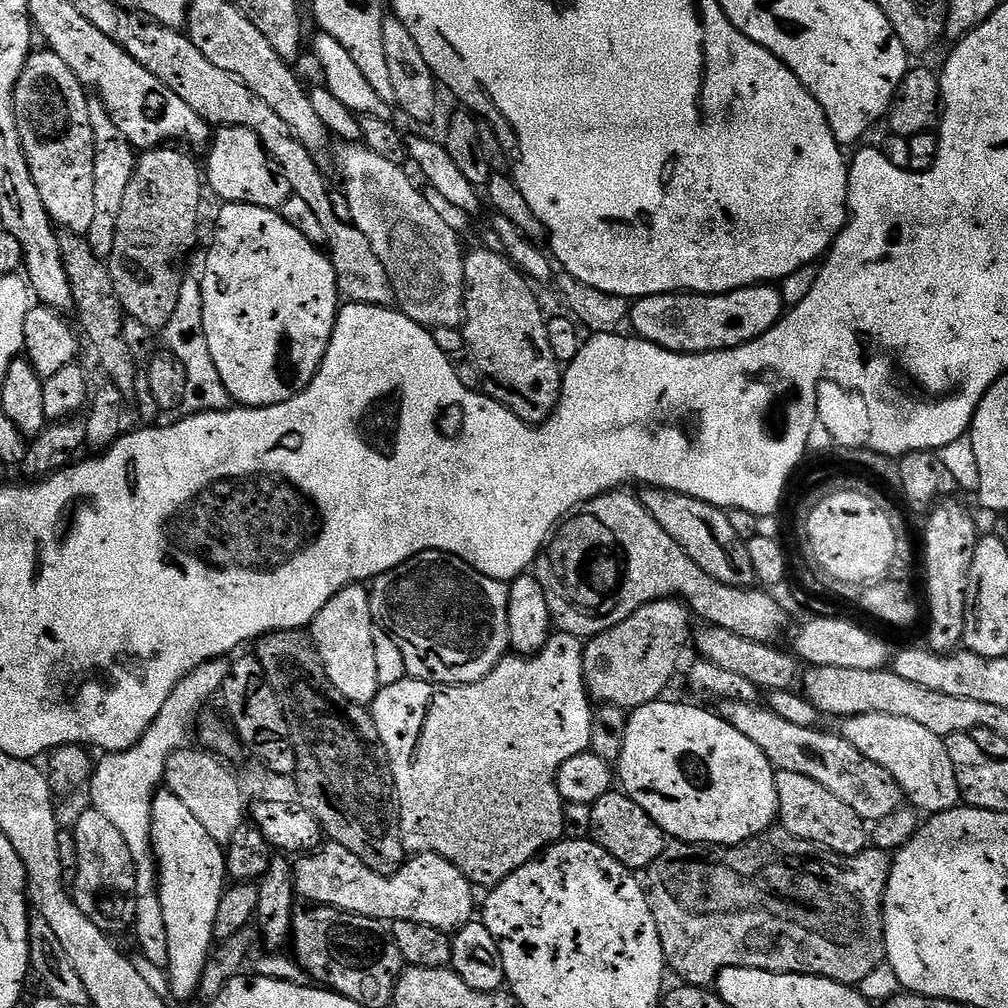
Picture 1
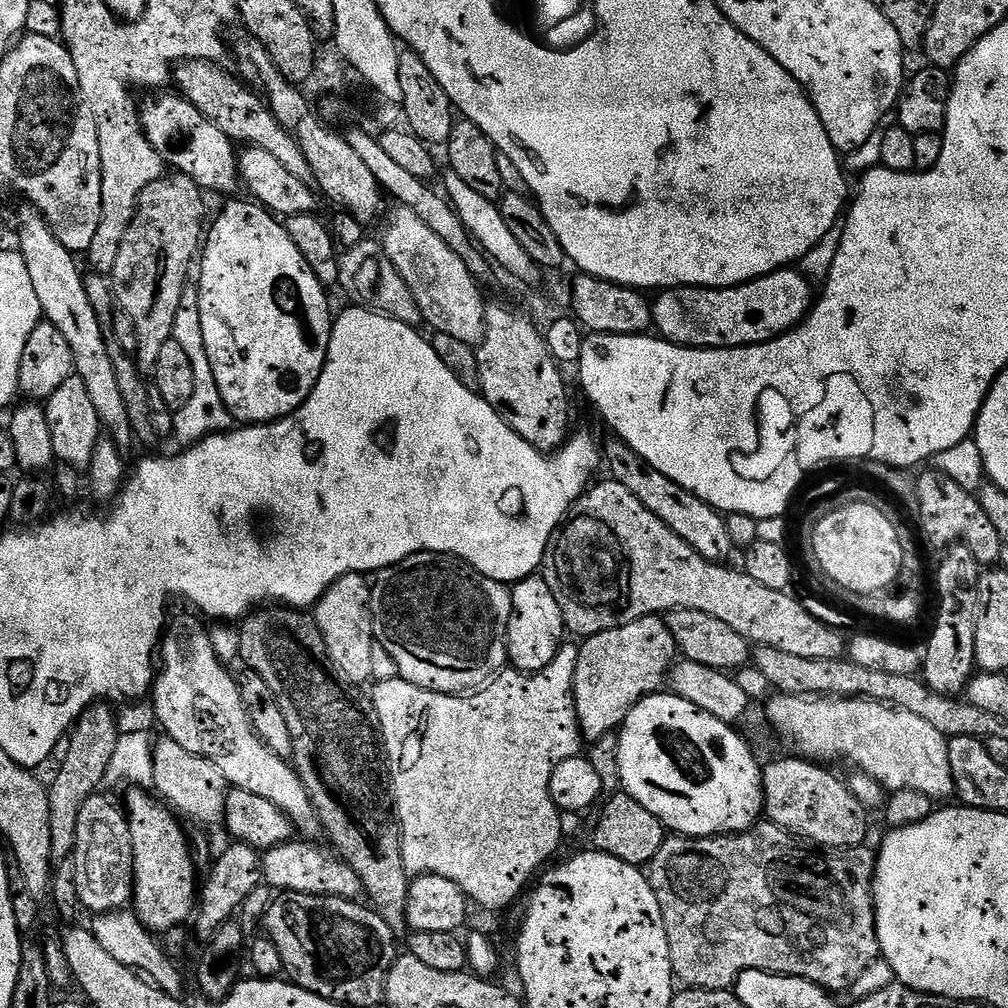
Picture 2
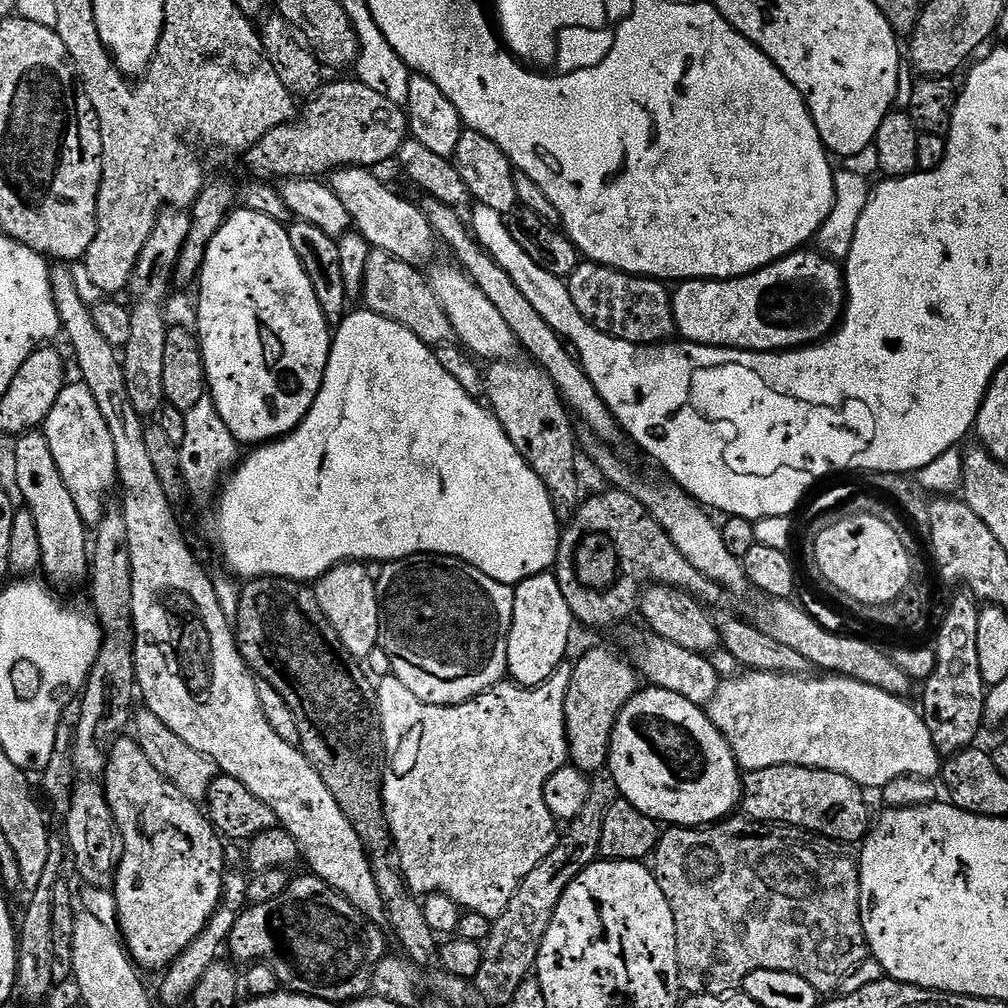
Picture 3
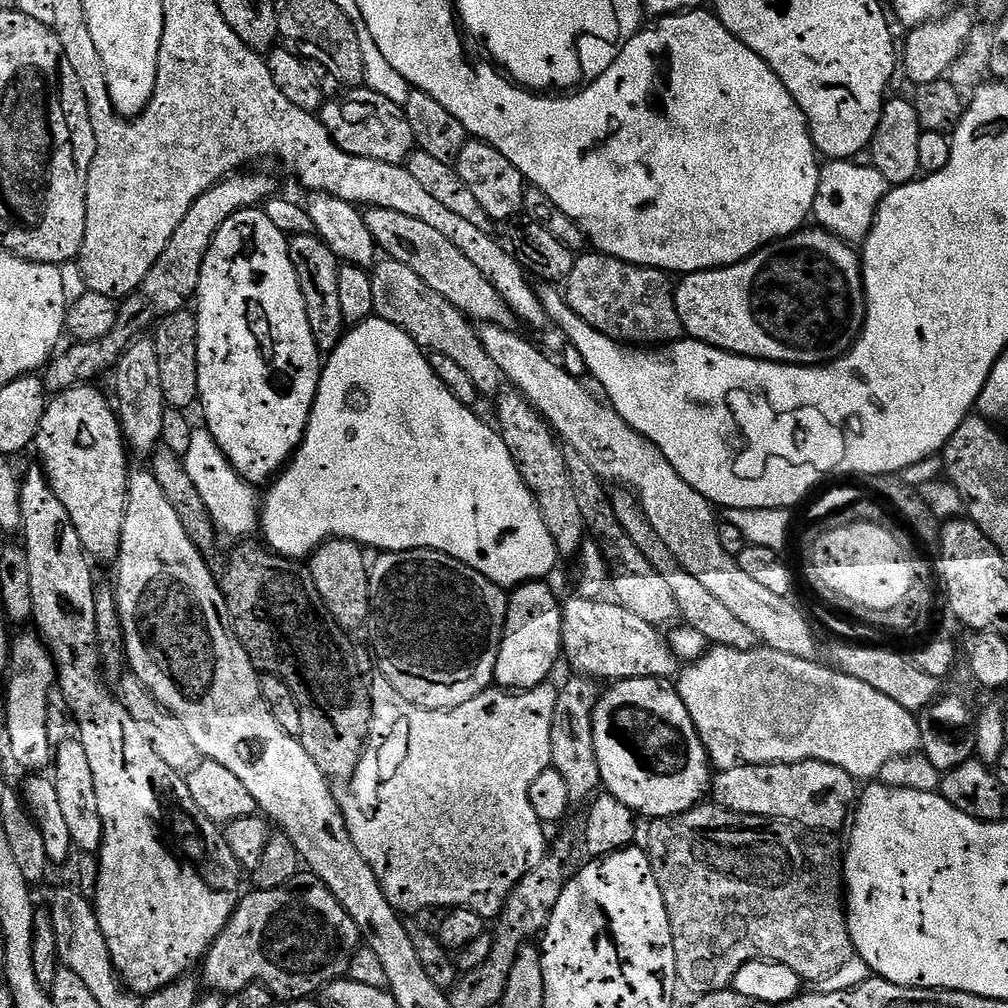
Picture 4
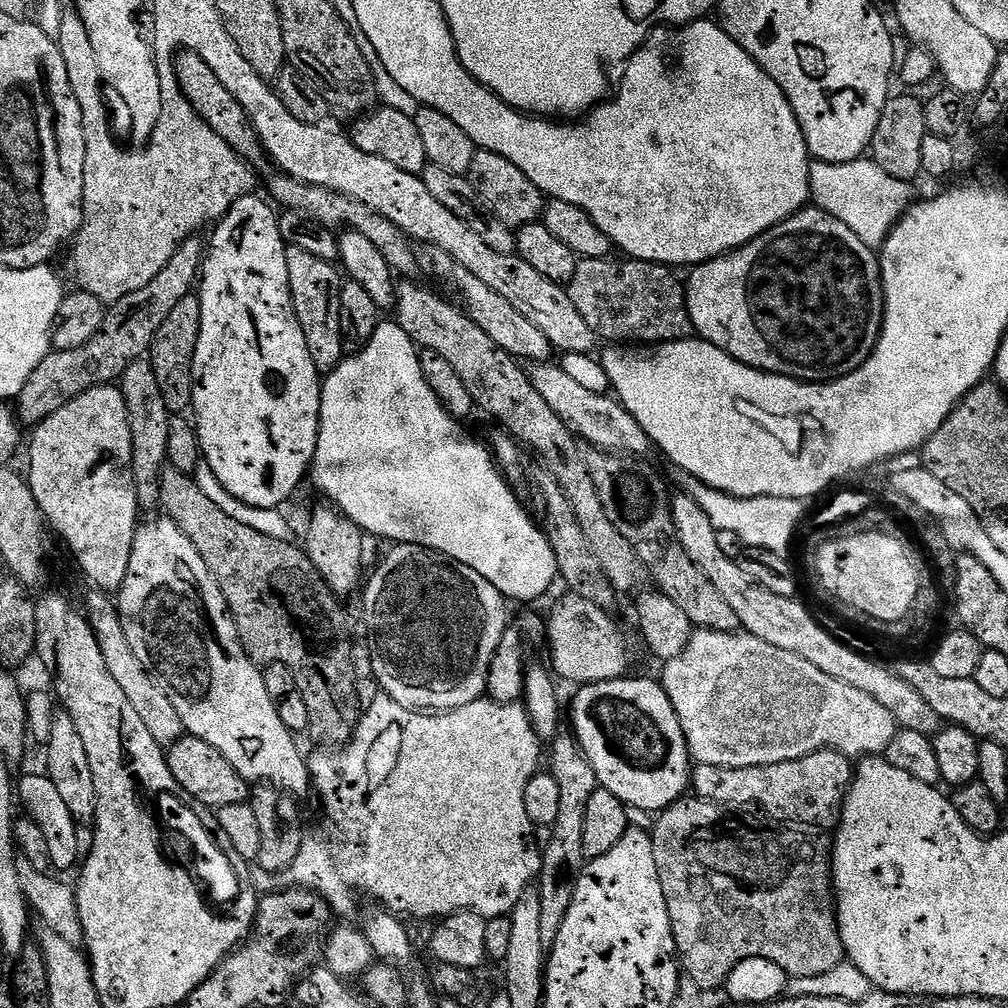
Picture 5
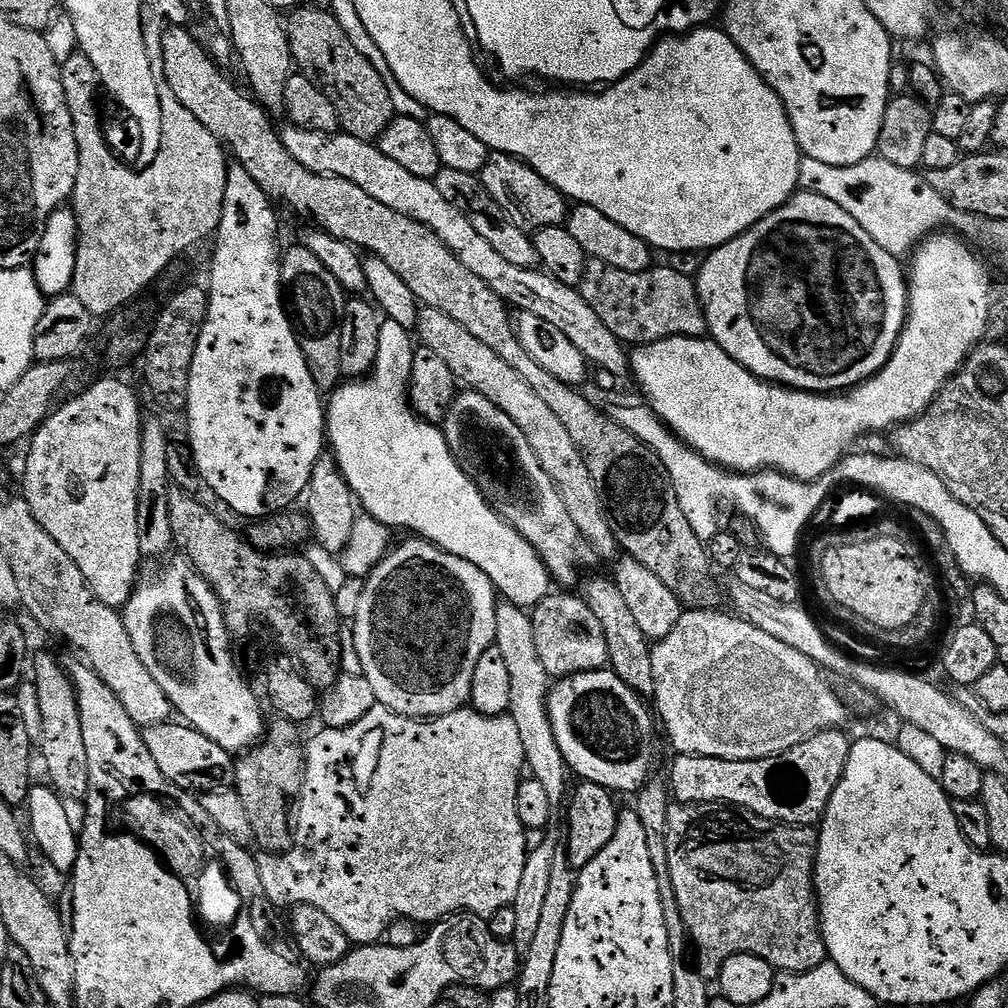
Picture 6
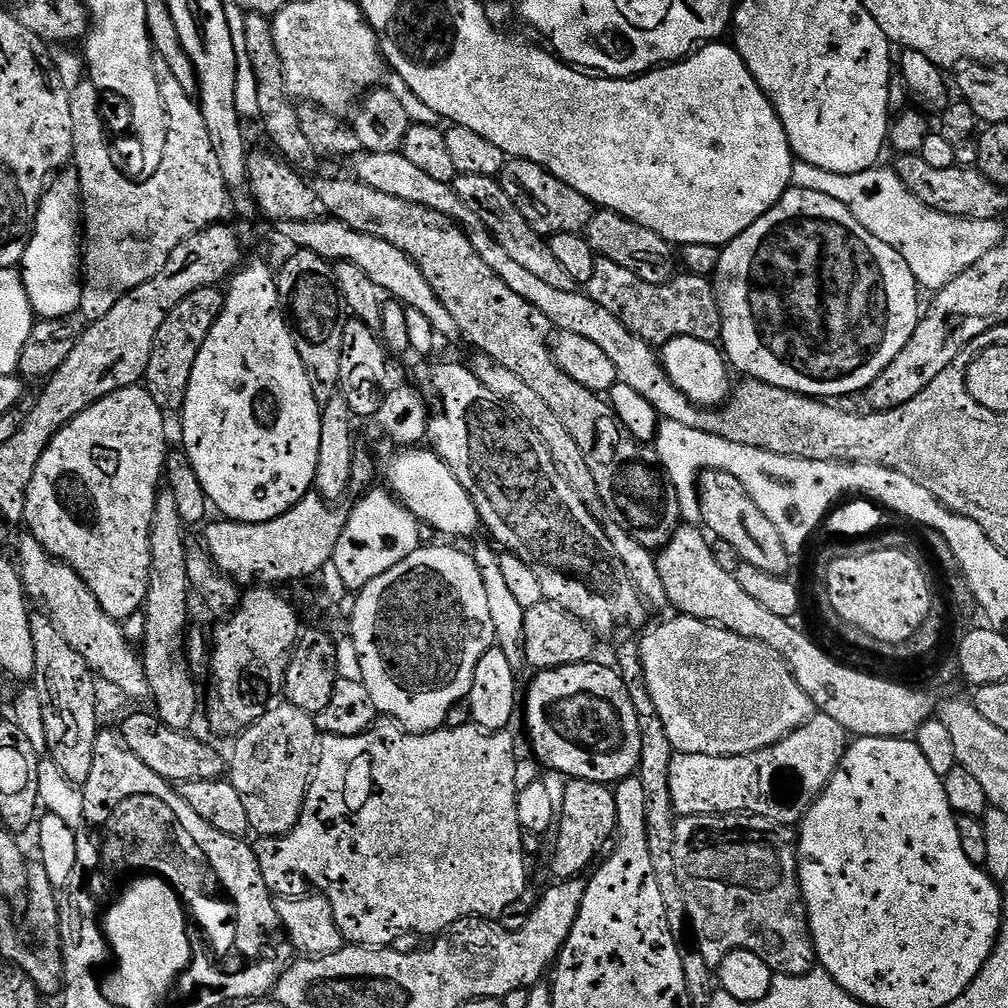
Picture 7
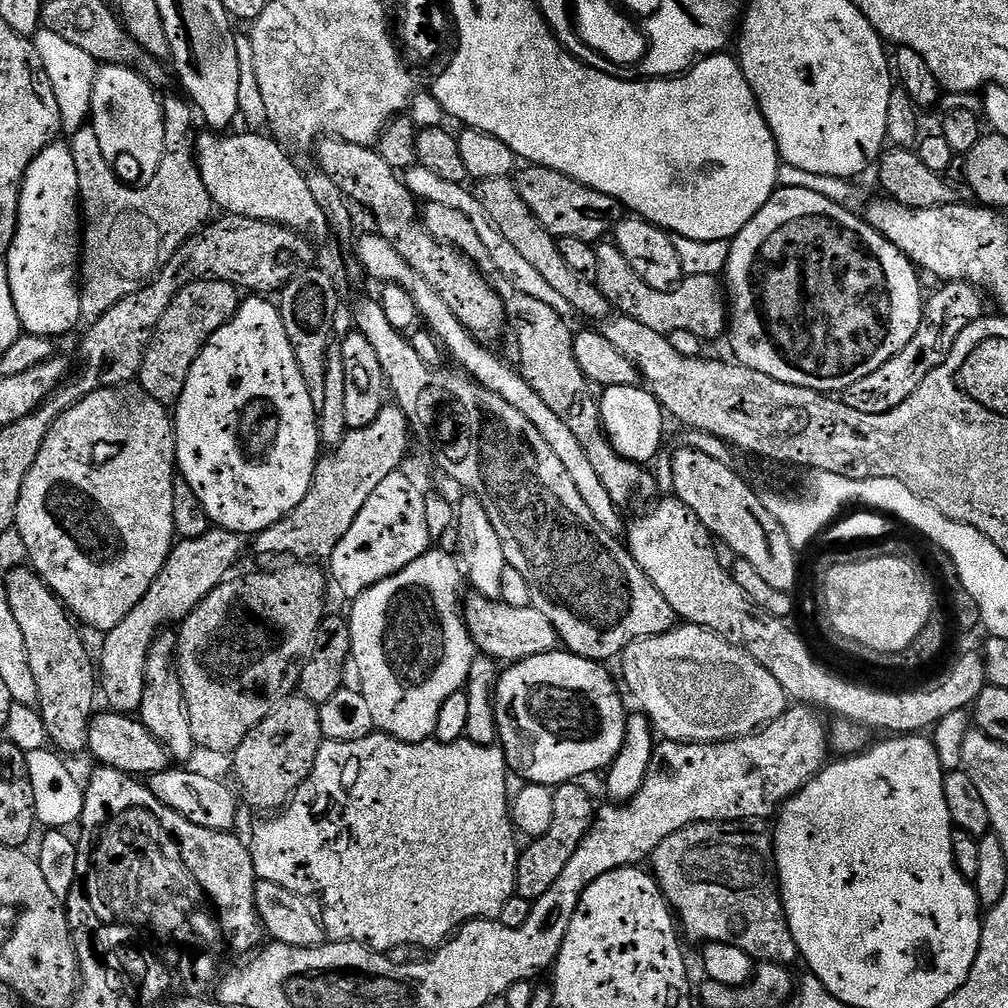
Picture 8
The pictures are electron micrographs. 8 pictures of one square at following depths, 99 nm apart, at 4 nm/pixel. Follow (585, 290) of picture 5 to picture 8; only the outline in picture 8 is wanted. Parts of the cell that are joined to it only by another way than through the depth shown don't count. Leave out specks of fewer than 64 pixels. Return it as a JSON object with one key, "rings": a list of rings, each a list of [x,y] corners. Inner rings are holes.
{"rings":[[[600,242],[595,245],[598,254],[598,266],[594,273],[596,289],[607,298],[613,309],[621,316],[634,318],[634,322],[642,322],[642,326],[650,326],[650,330],[658,330],[658,334],[672,338],[686,333],[696,336],[702,342],[716,340],[725,335],[726,321],[730,316],[730,304],[726,299],[726,288],[715,276],[695,278],[696,304],[692,304],[692,296],[687,287],[681,286],[674,292],[654,290],[654,286],[646,286],[634,270],[630,270],[630,262],[626,262],[620,249],[612,242]]]}

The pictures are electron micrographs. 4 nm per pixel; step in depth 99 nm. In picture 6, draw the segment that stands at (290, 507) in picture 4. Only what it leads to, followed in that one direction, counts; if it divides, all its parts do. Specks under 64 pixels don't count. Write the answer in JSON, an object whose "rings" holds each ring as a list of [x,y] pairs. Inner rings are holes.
{"rings":[[[385,319],[380,326],[377,360],[372,371],[363,379],[341,383],[331,393],[332,401],[329,399],[326,404],[326,440],[336,458],[336,465],[356,495],[359,507],[367,515],[373,516],[390,530],[409,528],[412,531],[409,533],[438,545],[443,552],[458,550],[459,555],[478,566],[478,570],[490,578],[497,593],[507,603],[531,610],[550,595],[548,567],[534,546],[530,546],[530,542],[526,542],[516,528],[508,525],[481,494],[476,481],[465,472],[452,453],[443,431],[413,411],[409,401],[413,351],[413,333],[398,326],[398,322]]]}

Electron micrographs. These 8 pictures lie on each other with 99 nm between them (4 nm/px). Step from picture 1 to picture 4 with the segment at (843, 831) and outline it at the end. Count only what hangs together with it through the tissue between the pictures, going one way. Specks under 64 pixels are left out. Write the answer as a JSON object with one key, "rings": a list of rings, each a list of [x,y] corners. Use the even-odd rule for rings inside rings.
{"rings":[[[803,760],[797,764],[747,764],[746,766],[738,766],[737,768],[726,768],[717,771],[710,781],[710,796],[720,807],[737,812],[743,816],[766,816],[769,820],[787,820],[801,824],[804,828],[814,828],[817,832],[839,833],[840,827],[849,823],[850,817],[853,815],[854,809],[858,803],[858,784],[850,774],[846,774],[846,770],[842,770],[833,764],[827,764],[821,760]]]}

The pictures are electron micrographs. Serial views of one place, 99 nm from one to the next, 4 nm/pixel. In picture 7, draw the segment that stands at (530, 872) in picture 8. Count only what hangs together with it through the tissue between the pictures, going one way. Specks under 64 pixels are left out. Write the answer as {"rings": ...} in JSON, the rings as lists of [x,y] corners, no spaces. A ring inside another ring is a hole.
{"rings":[[[569,779],[554,824],[556,845],[552,848],[552,872],[555,879],[562,881],[579,877],[580,871],[599,854],[600,847],[608,839],[613,839],[616,821],[616,793],[609,785]]]}

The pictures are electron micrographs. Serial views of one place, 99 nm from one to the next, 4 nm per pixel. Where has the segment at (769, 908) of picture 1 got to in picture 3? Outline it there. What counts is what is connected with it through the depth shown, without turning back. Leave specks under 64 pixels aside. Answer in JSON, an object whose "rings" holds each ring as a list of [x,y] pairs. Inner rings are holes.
{"rings":[[[740,814],[699,828],[672,826],[661,831],[656,841],[656,851],[650,857],[650,867],[658,886],[662,886],[662,894],[666,894],[666,902],[670,904],[674,916],[679,987],[683,991],[685,988],[685,993],[688,994],[723,996],[726,992],[739,989],[744,983],[744,977],[754,970],[778,970],[786,974],[798,974],[798,978],[806,978],[806,982],[810,982],[810,986],[818,994],[835,993],[840,981],[869,955],[860,918],[860,861],[857,853],[848,848],[851,847],[847,843],[829,840],[827,836],[817,836],[815,832],[805,832],[803,828],[766,824],[759,820],[749,820]]]}

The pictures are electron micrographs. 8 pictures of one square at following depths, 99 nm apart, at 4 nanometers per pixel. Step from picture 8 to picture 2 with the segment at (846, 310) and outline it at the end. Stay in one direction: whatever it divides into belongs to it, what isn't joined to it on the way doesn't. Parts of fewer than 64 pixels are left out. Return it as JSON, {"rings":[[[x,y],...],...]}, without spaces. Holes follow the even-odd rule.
{"rings":[[[787,267],[733,288],[670,288],[655,297],[652,323],[663,339],[684,348],[749,348],[752,344],[776,340],[783,332],[798,327],[812,310],[814,292],[812,296],[811,287],[803,272]]]}

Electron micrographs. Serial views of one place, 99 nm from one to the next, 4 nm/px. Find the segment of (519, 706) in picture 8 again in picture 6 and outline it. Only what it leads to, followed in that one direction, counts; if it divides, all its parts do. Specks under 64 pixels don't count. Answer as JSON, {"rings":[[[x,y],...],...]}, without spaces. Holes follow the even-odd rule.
{"rings":[[[601,670],[599,672],[580,672],[576,676],[565,676],[559,682],[551,685],[548,694],[548,713],[550,714],[550,722],[554,730],[554,736],[558,742],[558,750],[562,750],[564,760],[568,763],[569,769],[573,773],[580,775],[581,781],[597,784],[603,788],[611,790],[613,793],[621,794],[620,792],[629,792],[635,794],[648,783],[650,777],[653,775],[652,767],[656,764],[656,755],[659,754],[660,748],[656,745],[656,728],[658,732],[658,720],[654,715],[653,709],[648,708],[645,701],[637,692],[630,690],[630,686],[626,686],[626,682],[622,682],[622,678],[618,678],[616,673],[611,670]]]}

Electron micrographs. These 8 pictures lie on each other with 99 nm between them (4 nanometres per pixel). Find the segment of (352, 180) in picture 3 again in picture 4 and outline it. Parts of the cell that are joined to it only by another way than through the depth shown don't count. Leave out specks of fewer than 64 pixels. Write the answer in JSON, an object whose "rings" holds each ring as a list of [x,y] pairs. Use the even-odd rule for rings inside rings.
{"rings":[[[368,208],[364,212],[366,226],[370,226],[370,234],[374,234],[374,242],[381,253],[391,259],[402,262],[402,266],[410,266],[430,290],[442,294],[446,302],[450,302],[459,312],[480,324],[497,324],[503,328],[515,329],[518,317],[512,312],[511,306],[486,282],[485,276],[453,246],[438,230],[426,226],[426,222],[418,222],[418,218],[409,218],[406,214],[398,214],[398,210],[385,208]]]}

